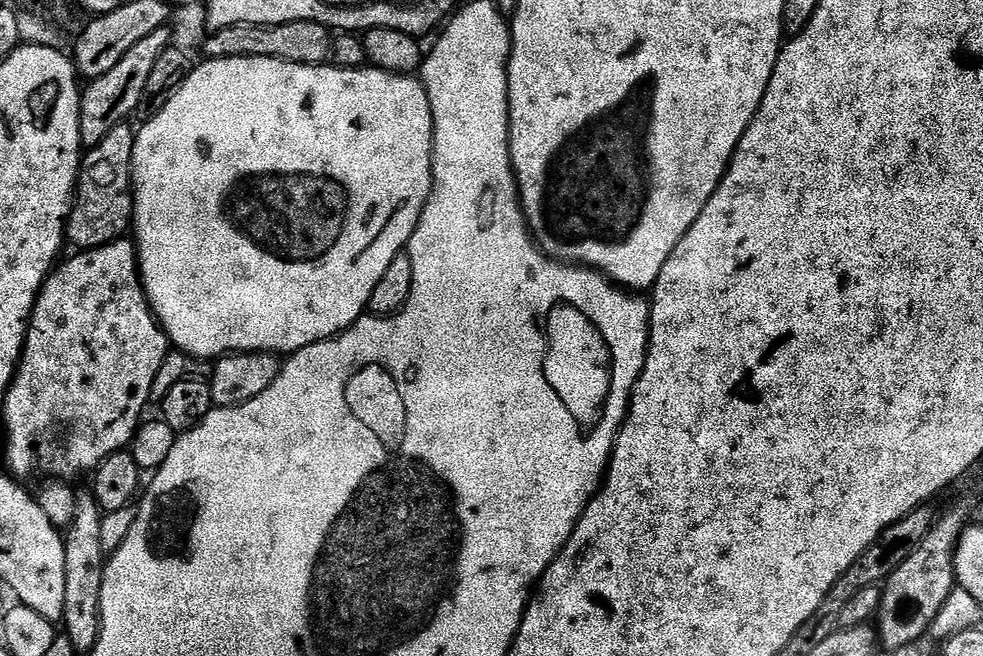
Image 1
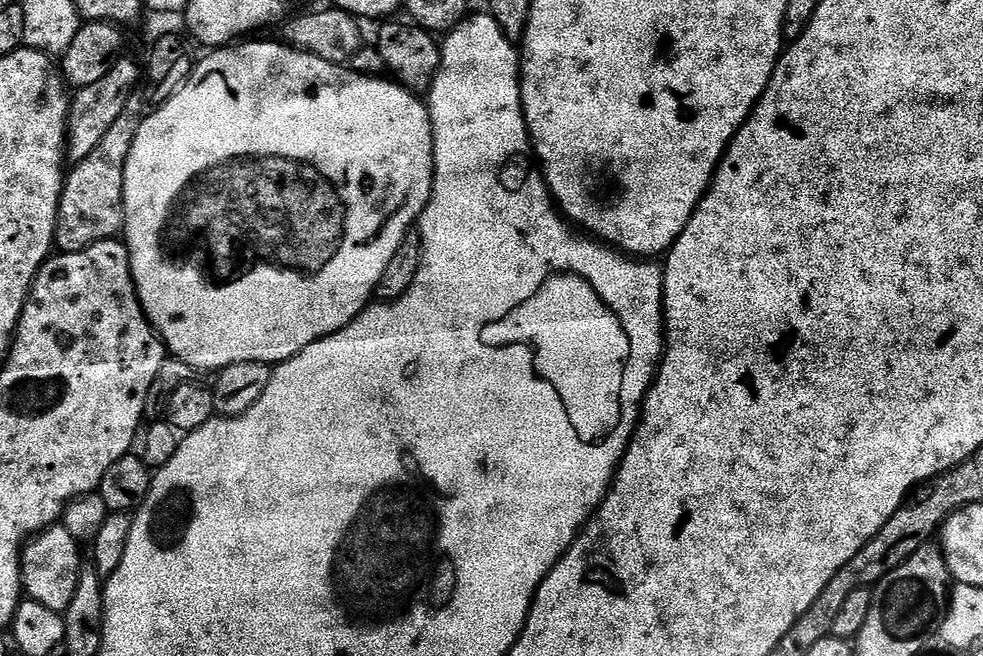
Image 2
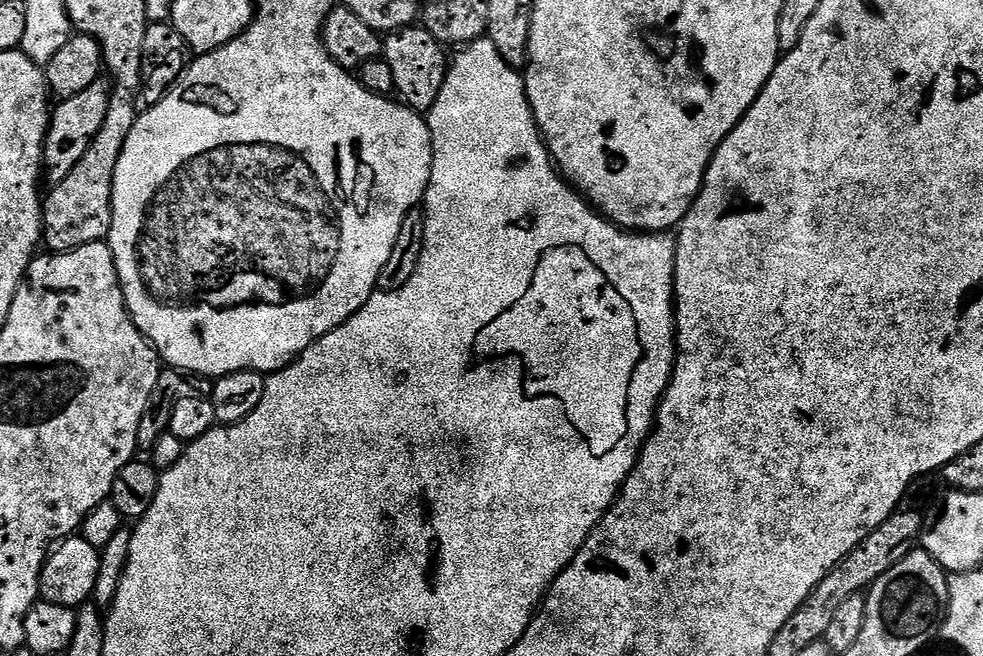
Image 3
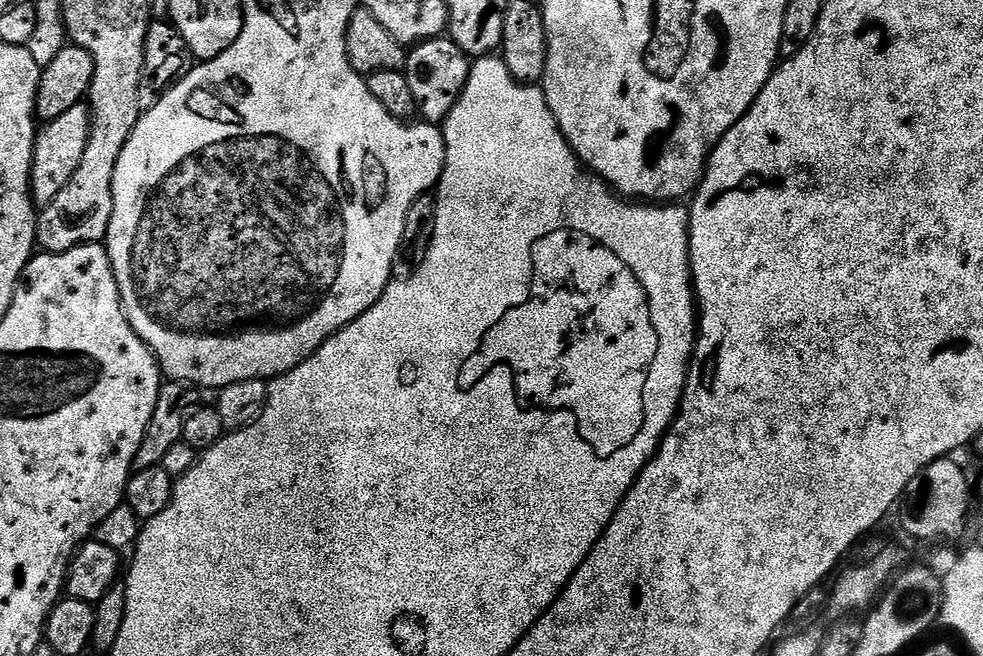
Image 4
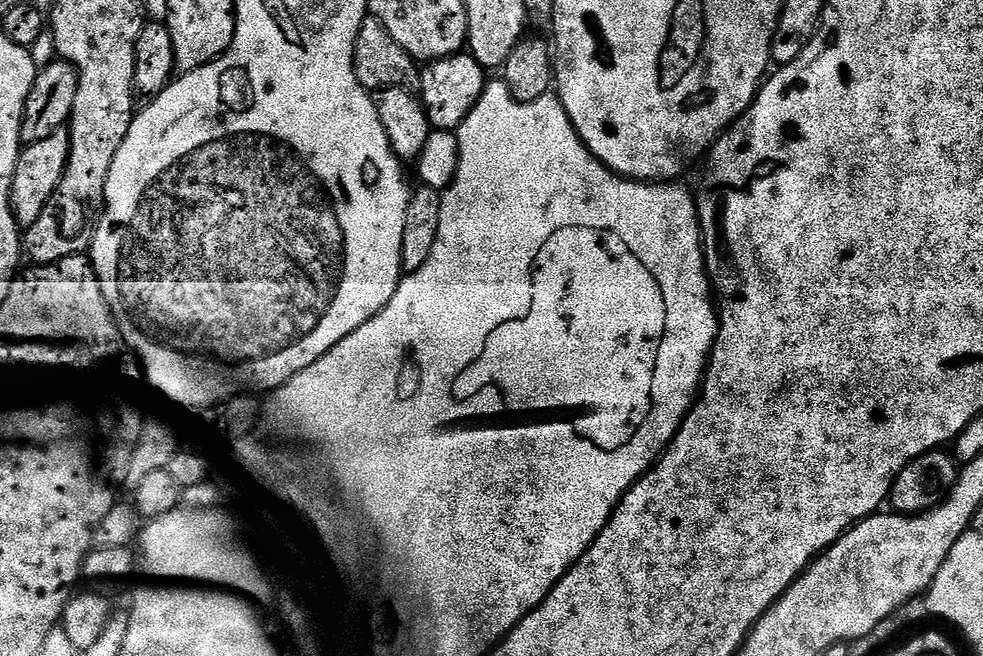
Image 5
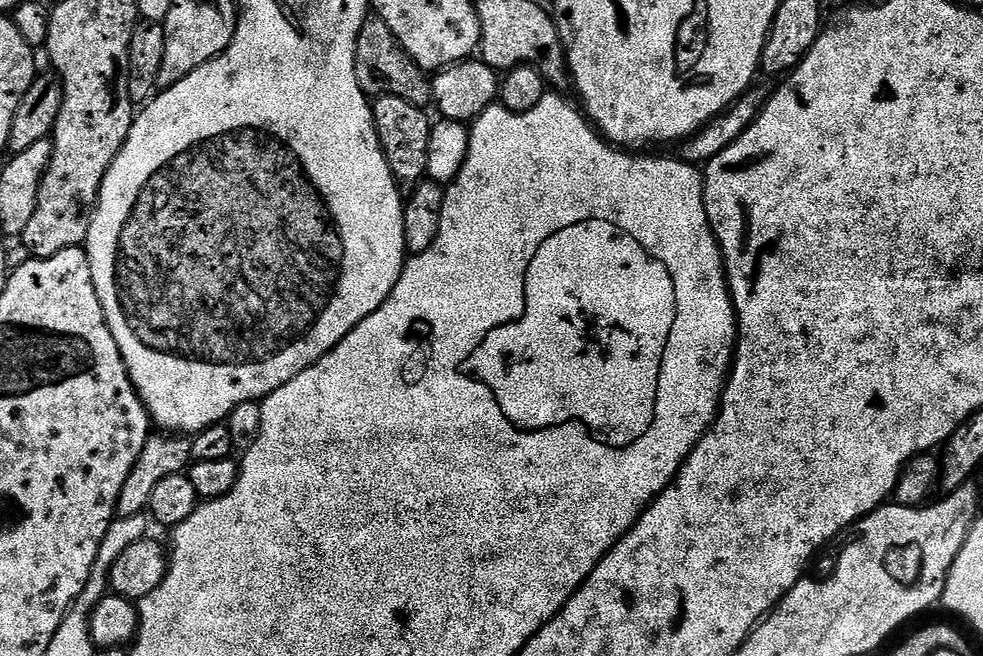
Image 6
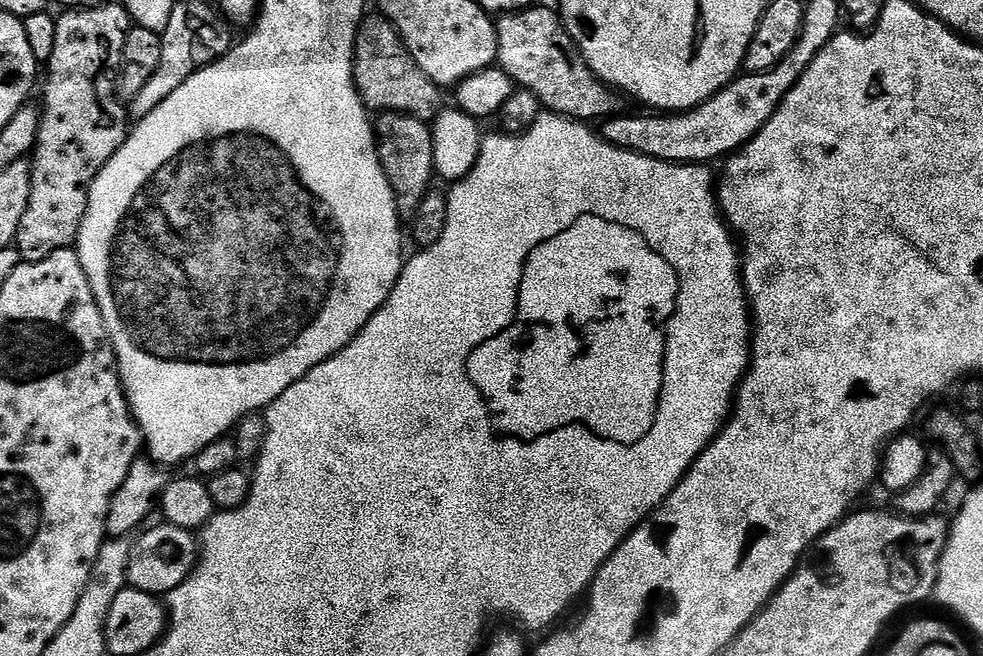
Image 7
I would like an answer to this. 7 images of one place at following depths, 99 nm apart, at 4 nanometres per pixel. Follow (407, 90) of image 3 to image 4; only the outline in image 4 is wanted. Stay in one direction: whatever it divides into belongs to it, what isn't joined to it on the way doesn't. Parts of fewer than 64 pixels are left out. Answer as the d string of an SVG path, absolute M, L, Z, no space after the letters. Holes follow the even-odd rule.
M447 35L423 40L415 45L407 53L402 71L406 82L410 82L410 94L414 94L419 119L437 126L443 125L450 110L460 101L471 69L470 57Z

